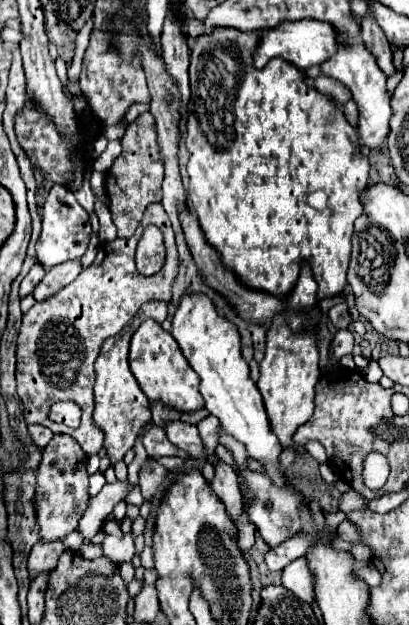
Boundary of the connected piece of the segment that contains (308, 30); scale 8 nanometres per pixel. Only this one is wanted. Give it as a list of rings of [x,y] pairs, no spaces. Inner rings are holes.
[[[295,20],[295,22],[281,22],[281,26],[275,26],[273,30],[267,30],[261,34],[257,52],[253,52],[253,66],[261,70],[271,58],[283,58],[297,66],[299,70],[307,70],[309,66],[323,64],[329,60],[337,50],[335,42],[335,30],[327,22],[319,20]]]

